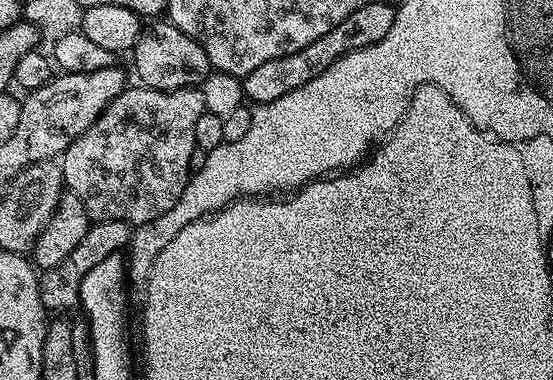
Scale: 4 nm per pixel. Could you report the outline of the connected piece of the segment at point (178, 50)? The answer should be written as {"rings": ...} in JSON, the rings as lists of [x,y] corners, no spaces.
{"rings":[[[157,19],[150,27],[142,28],[141,38],[134,43],[131,50],[133,69],[142,86],[155,91],[175,91],[176,89],[192,89],[204,85],[209,78],[211,66],[207,59],[207,51],[191,39],[191,35],[183,35],[179,27],[170,25],[168,20]]]}

